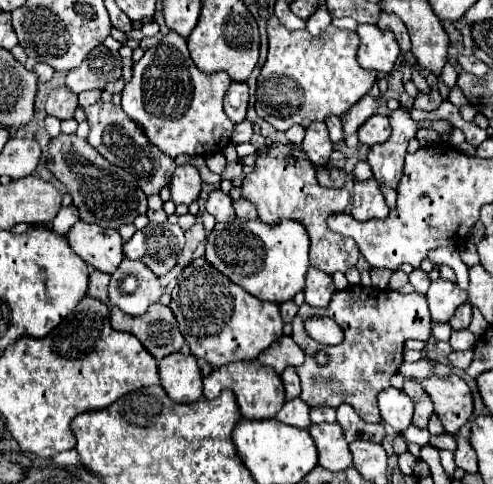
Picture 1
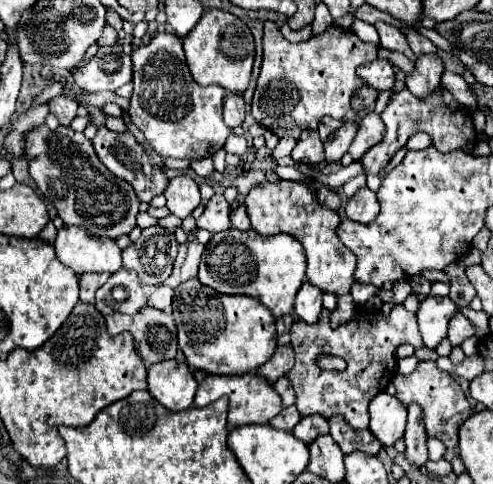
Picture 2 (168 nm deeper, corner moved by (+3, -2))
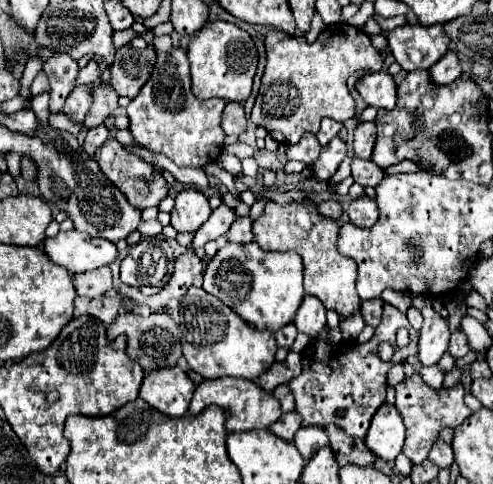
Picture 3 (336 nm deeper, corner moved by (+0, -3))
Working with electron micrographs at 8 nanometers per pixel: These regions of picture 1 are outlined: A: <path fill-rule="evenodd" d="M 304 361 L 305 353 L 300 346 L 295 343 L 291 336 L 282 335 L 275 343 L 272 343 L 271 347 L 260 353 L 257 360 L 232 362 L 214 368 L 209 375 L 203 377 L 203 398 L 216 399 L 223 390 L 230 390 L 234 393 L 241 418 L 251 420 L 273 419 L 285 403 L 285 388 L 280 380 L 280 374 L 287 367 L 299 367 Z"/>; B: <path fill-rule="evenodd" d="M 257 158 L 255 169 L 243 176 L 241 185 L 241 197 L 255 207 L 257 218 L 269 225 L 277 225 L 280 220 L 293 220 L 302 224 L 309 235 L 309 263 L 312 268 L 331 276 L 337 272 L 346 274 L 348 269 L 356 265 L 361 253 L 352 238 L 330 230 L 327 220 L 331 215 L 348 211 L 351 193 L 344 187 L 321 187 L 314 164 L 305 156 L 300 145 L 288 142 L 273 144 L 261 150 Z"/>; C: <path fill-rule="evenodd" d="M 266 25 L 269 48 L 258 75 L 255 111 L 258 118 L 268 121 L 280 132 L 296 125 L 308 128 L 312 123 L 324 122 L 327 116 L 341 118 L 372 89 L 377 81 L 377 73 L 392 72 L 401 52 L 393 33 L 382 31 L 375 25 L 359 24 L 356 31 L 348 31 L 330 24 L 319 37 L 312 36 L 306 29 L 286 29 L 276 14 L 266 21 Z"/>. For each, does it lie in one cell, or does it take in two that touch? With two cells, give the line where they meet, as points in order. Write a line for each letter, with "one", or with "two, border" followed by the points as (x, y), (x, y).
A: two, border (256, 360), (273, 368), (279, 374)
B: one
C: two, border (356, 31), (359, 36), (359, 46), (356, 52), (358, 63), (364, 68), (377, 72)

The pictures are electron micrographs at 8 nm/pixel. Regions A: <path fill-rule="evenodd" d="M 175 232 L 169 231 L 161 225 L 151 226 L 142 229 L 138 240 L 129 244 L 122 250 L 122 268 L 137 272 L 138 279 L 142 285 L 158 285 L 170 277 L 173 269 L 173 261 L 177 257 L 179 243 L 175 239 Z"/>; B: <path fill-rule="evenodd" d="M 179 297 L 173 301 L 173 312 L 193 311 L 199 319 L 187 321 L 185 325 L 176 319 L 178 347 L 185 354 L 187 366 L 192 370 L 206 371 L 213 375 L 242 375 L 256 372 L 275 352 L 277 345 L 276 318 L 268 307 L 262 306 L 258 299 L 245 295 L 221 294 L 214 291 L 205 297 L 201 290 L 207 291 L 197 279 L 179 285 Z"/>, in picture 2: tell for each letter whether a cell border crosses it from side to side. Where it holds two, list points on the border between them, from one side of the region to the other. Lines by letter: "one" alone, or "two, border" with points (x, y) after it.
A: one
B: one

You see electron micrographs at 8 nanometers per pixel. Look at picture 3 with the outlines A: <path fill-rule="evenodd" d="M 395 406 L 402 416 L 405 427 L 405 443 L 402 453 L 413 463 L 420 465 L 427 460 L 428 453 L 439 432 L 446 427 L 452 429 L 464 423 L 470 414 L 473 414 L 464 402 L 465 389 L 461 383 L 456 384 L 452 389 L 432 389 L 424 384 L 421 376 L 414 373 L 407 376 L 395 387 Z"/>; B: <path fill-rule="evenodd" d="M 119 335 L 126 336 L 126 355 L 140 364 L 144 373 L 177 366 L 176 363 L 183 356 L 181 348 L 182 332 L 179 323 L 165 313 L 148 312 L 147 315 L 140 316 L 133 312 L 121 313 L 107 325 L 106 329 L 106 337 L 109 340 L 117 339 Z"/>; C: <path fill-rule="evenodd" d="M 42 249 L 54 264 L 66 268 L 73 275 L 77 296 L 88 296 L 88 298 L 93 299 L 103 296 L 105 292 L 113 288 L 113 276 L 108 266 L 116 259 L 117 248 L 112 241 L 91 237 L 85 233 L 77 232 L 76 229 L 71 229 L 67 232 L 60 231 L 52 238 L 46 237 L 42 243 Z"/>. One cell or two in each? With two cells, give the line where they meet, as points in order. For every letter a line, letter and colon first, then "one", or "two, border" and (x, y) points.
A: one
B: one
C: two, border (107, 266), (74, 272), (72, 274)

